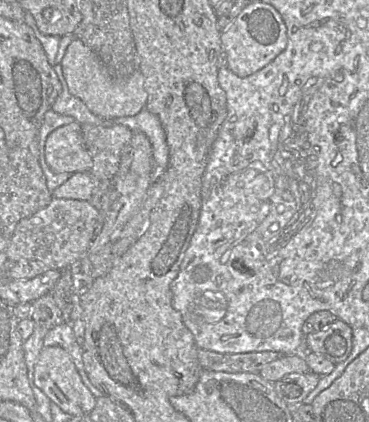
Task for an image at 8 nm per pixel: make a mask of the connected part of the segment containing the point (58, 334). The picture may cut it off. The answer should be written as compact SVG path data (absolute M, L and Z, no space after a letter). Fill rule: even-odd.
M60 321L54 328L49 330L44 337L43 345L44 347L60 346L64 348L70 354L83 383L91 393L96 398L104 395L102 391L92 384L85 371L82 346L76 340L70 322Z

